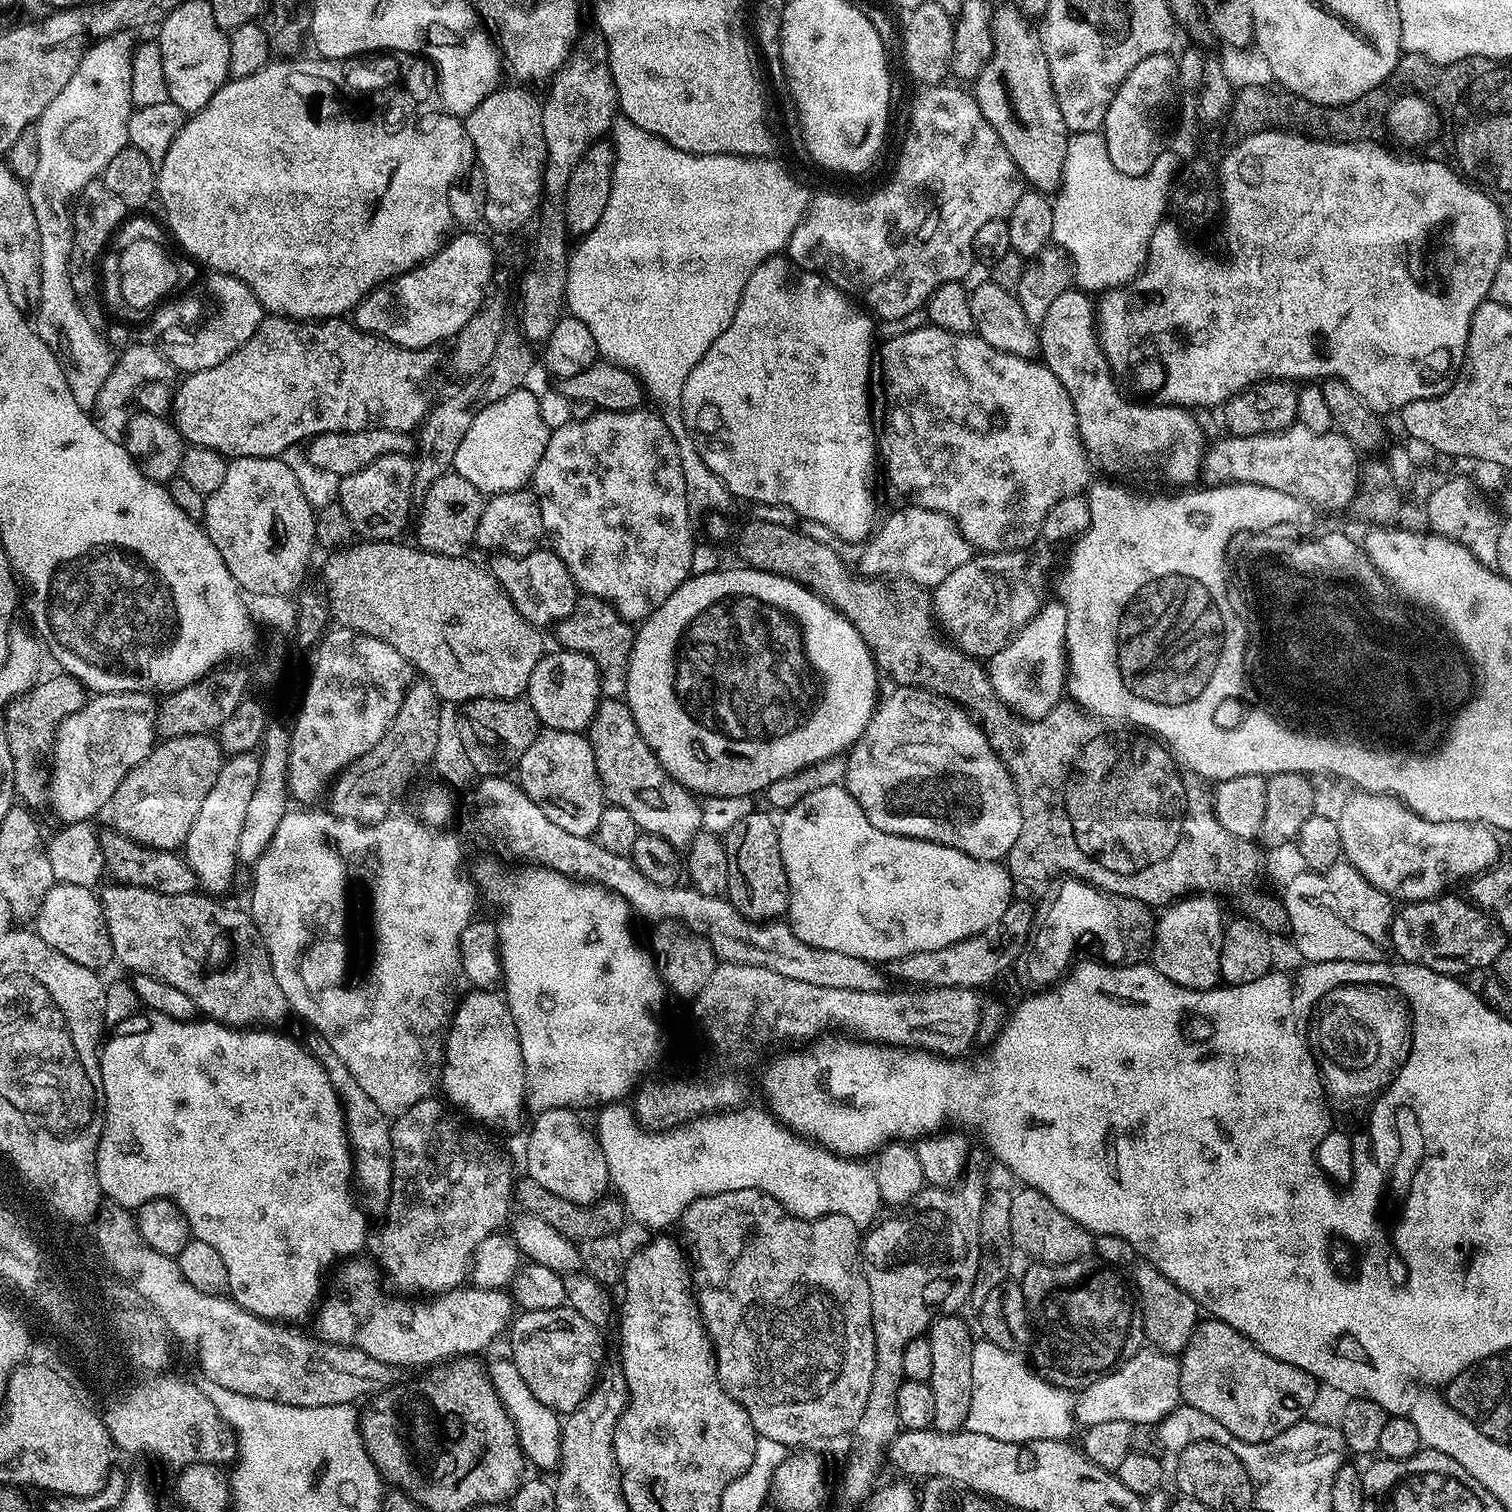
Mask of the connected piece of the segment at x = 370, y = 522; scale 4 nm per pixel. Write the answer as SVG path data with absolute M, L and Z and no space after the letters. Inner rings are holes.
M396 454L378 458L354 474L339 477L338 503L342 510L346 510L346 518L350 518L353 533L368 542L395 541L399 537L396 535L410 522L410 513L414 508L412 483L415 477L416 465L413 459L409 455Z

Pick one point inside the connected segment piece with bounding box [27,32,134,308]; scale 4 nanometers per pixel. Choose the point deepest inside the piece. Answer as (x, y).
(87, 124)

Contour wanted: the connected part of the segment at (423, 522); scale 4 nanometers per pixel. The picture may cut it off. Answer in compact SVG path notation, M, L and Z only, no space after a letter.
M455 470L448 472L433 482L419 501L418 511L414 516L415 543L425 552L443 556L465 555L469 551L467 548L473 547L478 530L478 518L482 518L485 503L485 493L470 486L470 482L466 482L466 478L462 478Z

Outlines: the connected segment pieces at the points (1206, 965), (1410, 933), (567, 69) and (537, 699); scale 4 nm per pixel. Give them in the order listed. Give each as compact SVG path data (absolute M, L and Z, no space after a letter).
M1190 894L1181 897L1179 900L1167 905L1161 911L1163 912L1161 916L1159 913L1155 921L1150 945L1150 962L1164 977L1176 985L1196 991L1204 991L1217 987L1221 983L1220 954L1223 931L1219 927L1216 929L1212 926L1200 925L1200 922L1216 922L1221 918L1222 912L1217 900L1219 900L1217 897L1210 894Z
M1444 894L1434 900L1418 900L1408 902L1403 905L1404 908L1395 913L1392 918L1390 929L1390 948L1394 953L1397 952L1399 959L1406 964L1421 964L1426 966L1432 972L1440 972L1444 976L1459 977L1460 972L1467 968L1476 968L1480 964L1480 959L1485 956L1488 962L1495 961L1498 951L1497 945L1483 944L1482 941L1476 940L1480 936L1480 916L1481 909L1473 906L1467 899L1458 900L1452 894Z
M596 34L582 40L571 49L565 64L552 77L552 89L548 97L542 100L542 134L546 138L548 151L548 163L544 165L543 195L555 202L564 199L564 191L574 168L593 143L609 135L618 116L620 99L610 74L608 48Z
M555 651L541 656L538 666L534 666L526 693L527 702L544 728L583 733L602 699L600 669L586 654Z

